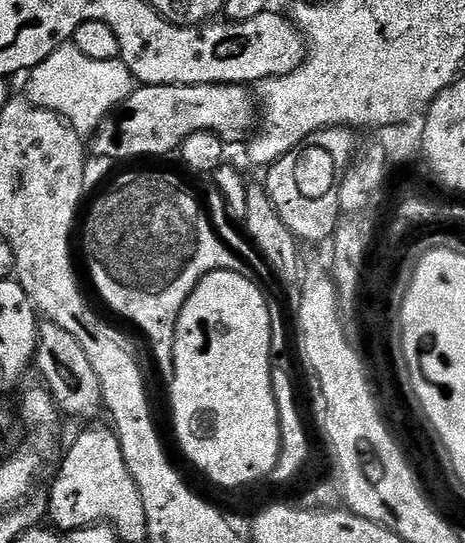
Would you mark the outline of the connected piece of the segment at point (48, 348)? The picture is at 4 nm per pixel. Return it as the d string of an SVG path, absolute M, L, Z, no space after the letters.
M40 322L39 346L35 348L33 363L36 368L39 366L44 379L42 382L59 404L64 416L87 415L95 406L97 408L100 406L101 396L97 373L93 373L93 365L89 357L85 357L85 349L77 345L77 337L73 337L73 333L67 332L66 329L61 329L61 325Z

